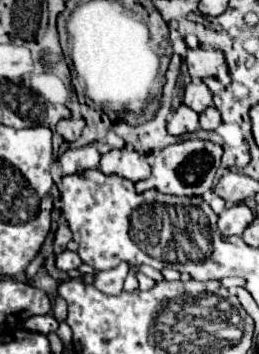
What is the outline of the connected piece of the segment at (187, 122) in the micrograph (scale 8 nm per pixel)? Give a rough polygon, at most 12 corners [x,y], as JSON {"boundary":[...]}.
{"boundary":[[180,104],[168,114],[168,132],[180,136],[198,128],[198,114]]}

